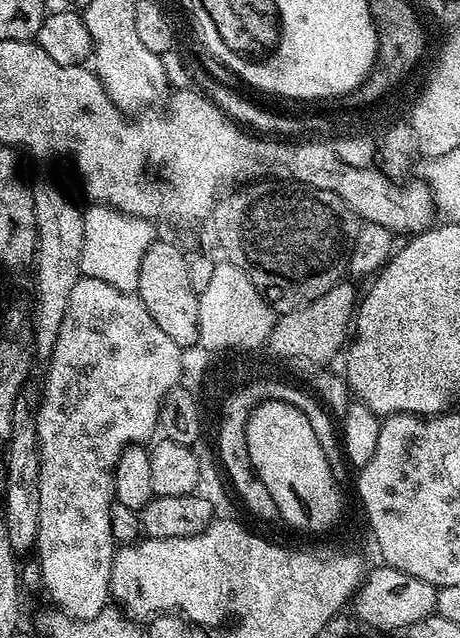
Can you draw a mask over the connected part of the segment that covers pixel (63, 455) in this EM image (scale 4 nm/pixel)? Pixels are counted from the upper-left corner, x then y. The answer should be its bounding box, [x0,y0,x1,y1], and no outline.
[34,275,184,620]

